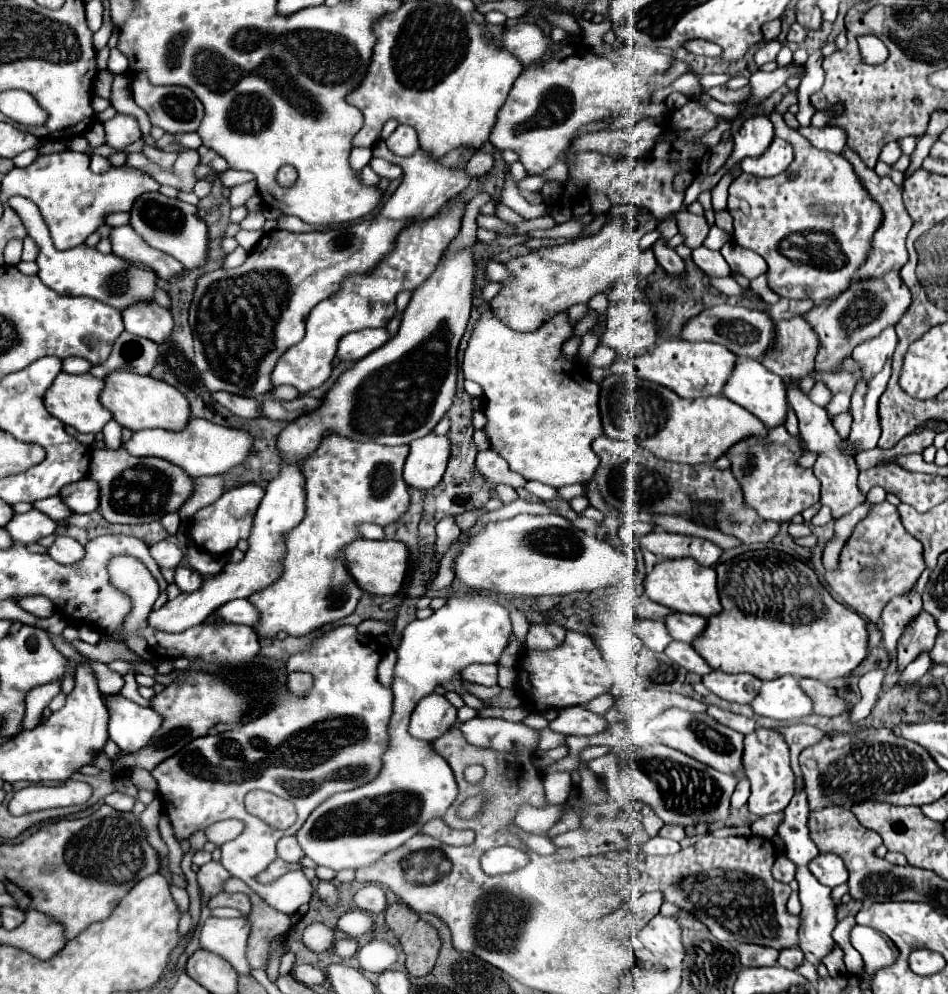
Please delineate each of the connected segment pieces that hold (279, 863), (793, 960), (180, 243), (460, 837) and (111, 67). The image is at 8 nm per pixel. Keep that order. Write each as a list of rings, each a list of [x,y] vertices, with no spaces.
[[[276,859],[276,861],[270,863],[270,867],[260,875],[260,881],[262,881],[262,883],[270,883],[270,881],[278,879],[280,875],[284,875],[284,873],[288,873],[288,871],[294,871],[294,869],[300,869],[300,865],[298,865],[298,863],[286,863],[286,861],[282,861],[282,859]]]
[[[790,947],[790,949],[782,949],[778,955],[778,965],[782,965],[784,969],[798,969],[804,961],[804,953],[800,947]]]
[[[144,193],[136,199],[130,211],[130,225],[150,247],[172,255],[190,271],[204,267],[208,261],[208,225],[198,219],[194,205],[160,193]]]
[[[442,819],[428,821],[422,827],[422,833],[434,835],[436,839],[440,839],[442,843],[448,843],[448,845],[470,845],[474,841],[474,833],[472,831],[456,831],[456,829],[450,829]]]
[[[118,49],[110,51],[110,59],[108,59],[108,73],[110,75],[122,75],[128,69],[128,61],[126,57],[122,57],[122,53],[118,53]]]

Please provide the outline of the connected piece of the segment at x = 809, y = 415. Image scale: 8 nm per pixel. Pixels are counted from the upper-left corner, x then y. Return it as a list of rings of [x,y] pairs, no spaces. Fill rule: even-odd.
[[[788,389],[788,403],[792,405],[792,409],[796,411],[796,417],[800,421],[800,437],[804,439],[806,447],[810,451],[818,451],[818,459],[814,463],[814,475],[820,479],[822,483],[822,493],[820,493],[820,503],[828,505],[832,509],[832,521],[842,519],[844,515],[852,513],[854,507],[862,505],[866,501],[866,495],[858,489],[858,467],[854,463],[854,457],[842,455],[840,453],[840,437],[836,433],[836,429],[832,427],[832,421],[826,413],[824,407],[814,405],[808,395],[804,395],[802,391]]]

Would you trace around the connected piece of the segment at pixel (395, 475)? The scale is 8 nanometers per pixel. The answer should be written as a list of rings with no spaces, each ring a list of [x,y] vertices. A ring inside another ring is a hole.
[[[326,435],[320,441],[318,449],[300,463],[302,475],[306,479],[306,517],[298,527],[290,531],[290,535],[286,535],[286,557],[282,577],[248,599],[260,613],[260,621],[256,625],[260,637],[276,635],[278,631],[286,631],[292,637],[302,637],[316,631],[318,627],[324,627],[330,621],[348,617],[356,609],[356,603],[364,593],[362,589],[358,589],[356,581],[352,581],[352,577],[346,573],[340,549],[360,537],[356,531],[358,523],[388,525],[408,509],[408,485],[402,479],[402,465],[408,457],[408,449],[408,445],[386,447],[378,443],[350,441],[342,435]]]

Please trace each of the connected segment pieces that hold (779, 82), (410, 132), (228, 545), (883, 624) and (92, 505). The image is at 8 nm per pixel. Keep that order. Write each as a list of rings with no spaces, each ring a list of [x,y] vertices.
[[[792,63],[784,69],[776,69],[772,73],[764,73],[764,71],[756,71],[752,77],[750,77],[750,85],[752,85],[752,93],[754,97],[744,103],[744,105],[737,105],[740,110],[746,109],[750,106],[762,103],[772,91],[780,89],[782,85],[786,85],[786,81],[790,77],[806,77],[806,67],[804,65],[798,65],[798,63]]]
[[[398,125],[396,131],[386,139],[386,145],[392,153],[402,155],[402,157],[412,155],[420,147],[416,131],[410,125]]]
[[[252,483],[226,491],[214,505],[202,507],[194,515],[192,525],[190,525],[192,541],[210,553],[232,551],[236,547],[238,539],[248,539],[250,527],[252,527],[252,521],[254,521],[254,515],[256,515],[256,509],[258,509],[262,497],[264,497],[264,489],[258,485],[252,485]]]
[[[926,569],[922,573],[922,577],[918,579],[918,585],[914,587],[914,593],[910,595],[902,595],[902,597],[894,597],[886,609],[882,611],[882,621],[880,621],[880,629],[884,633],[884,645],[887,651],[895,652],[898,639],[902,637],[904,629],[924,611],[922,609],[922,599],[920,593],[928,581],[930,571]]]
[[[90,479],[62,487],[60,495],[72,513],[92,513],[98,509],[98,485]]]

